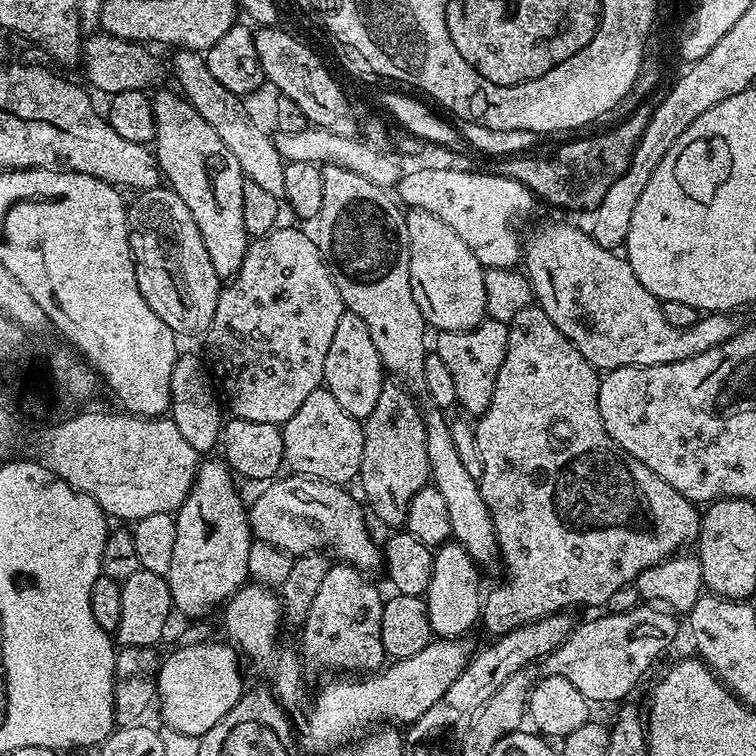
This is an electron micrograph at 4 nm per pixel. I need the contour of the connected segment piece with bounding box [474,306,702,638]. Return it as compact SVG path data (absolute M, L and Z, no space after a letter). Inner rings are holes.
M529 306L518 310L518 314L508 324L508 349L506 358L502 362L502 370L498 370L498 378L494 382L494 394L490 398L490 406L475 421L475 442L477 454L481 460L481 476L478 479L482 502L486 502L486 510L490 512L490 518L494 524L496 535L496 547L498 549L499 563L504 563L504 581L485 595L482 600L482 628L489 632L492 638L503 636L523 624L532 624L535 620L541 620L543 616L552 616L556 612L573 610L579 604L607 605L610 594L614 590L622 590L622 586L633 583L642 570L675 557L687 544L695 545L700 535L700 521L702 512L697 505L686 499L674 486L662 482L650 466L638 462L629 452L623 452L606 434L604 423L598 410L598 390L601 377L597 369L593 368L586 358L582 358L580 351L546 318L546 314L538 306Z

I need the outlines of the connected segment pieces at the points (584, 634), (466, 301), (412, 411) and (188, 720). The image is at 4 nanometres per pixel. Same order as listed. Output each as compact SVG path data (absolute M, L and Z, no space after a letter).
M637 606L622 614L603 615L585 624L577 623L572 635L544 657L542 672L544 676L566 678L566 682L578 686L590 702L624 702L647 674L648 667L675 642L677 617L660 606Z
M409 211L404 217L408 231L410 246L410 290L414 302L418 302L418 310L422 310L422 318L433 329L441 332L465 332L477 328L486 318L486 286L484 285L484 265L474 258L470 246L442 222L432 212Z
M388 382L388 383L385 383L384 389L382 390L382 394L378 394L378 406L374 406L374 410L372 411L372 413L370 413L367 420L363 421L362 427L364 429L364 445L362 446L362 466L360 467L358 485L360 484L361 490L364 491L365 497L363 496L363 499L366 501L366 504L367 504L366 499L368 499L369 505L367 504L367 507L370 509L370 512L371 512L370 507L372 507L373 514L376 515L377 518L380 519L382 523L389 524L390 526L389 529L392 529L392 530L399 529L401 525L403 525L405 521L407 521L408 511L410 510L410 502L414 502L414 494L418 494L418 490L422 490L423 488L425 488L425 486L429 483L429 480L430 480L430 473L428 470L428 455L426 454L426 430L428 429L428 427L426 427L426 425L424 424L424 413L422 411L421 405L417 403L417 401L410 395L410 393L408 393L408 391L406 391L406 389L404 389L399 383Z
M200 642L174 651L160 663L157 680L158 708L167 727L201 737L233 709L244 693L237 649L222 642Z

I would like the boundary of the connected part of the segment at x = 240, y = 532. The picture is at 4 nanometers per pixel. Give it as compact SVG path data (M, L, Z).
M204 458L199 461L196 470L196 481L192 484L192 489L188 497L184 499L184 505L180 507L179 512L175 513L176 517L176 537L174 538L174 555L170 562L170 570L166 577L168 585L170 586L170 594L172 595L172 607L177 613L180 612L184 616L202 616L210 608L217 608L223 605L233 596L239 588L243 588L246 581L249 579L247 563L249 561L250 548L253 544L254 537L252 534L252 528L248 524L248 508L246 507L246 500L236 493L236 488L232 485L234 481L234 473L231 468L228 467L227 463L223 459L217 458L217 460L208 460L212 458Z

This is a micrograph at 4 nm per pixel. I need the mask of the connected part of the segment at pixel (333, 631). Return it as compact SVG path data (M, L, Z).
M336 562L329 567L314 603L310 605L310 614L306 614L302 625L304 633L300 636L300 644L304 647L302 660L307 667L309 664L312 668L333 668L336 674L371 674L385 667L386 657L380 637L385 597L380 596L379 590L368 580L371 579L365 573L350 564Z

